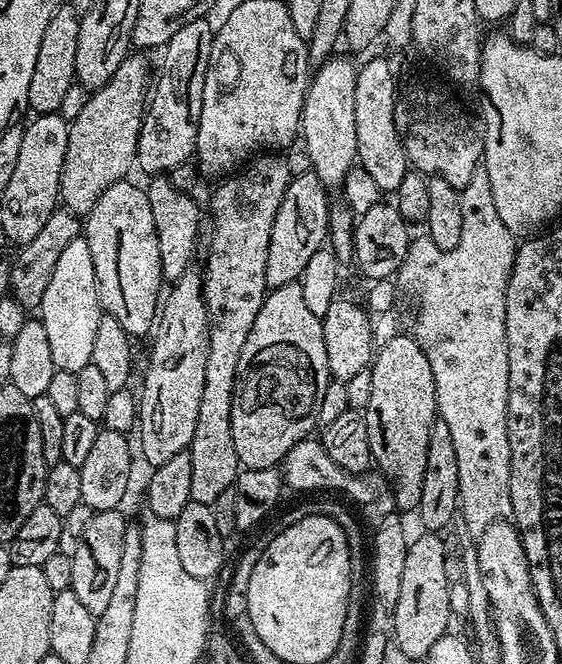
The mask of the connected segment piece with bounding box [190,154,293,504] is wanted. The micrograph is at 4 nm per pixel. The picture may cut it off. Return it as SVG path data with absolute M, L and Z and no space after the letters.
M260 154L243 170L221 179L212 192L212 237L202 267L208 311L206 386L202 386L198 426L194 426L190 449L190 494L194 502L213 504L222 490L235 485L242 468L238 454L234 454L234 434L230 434L238 358L242 358L242 346L269 291L266 250L270 250L270 230L292 177L283 155Z

